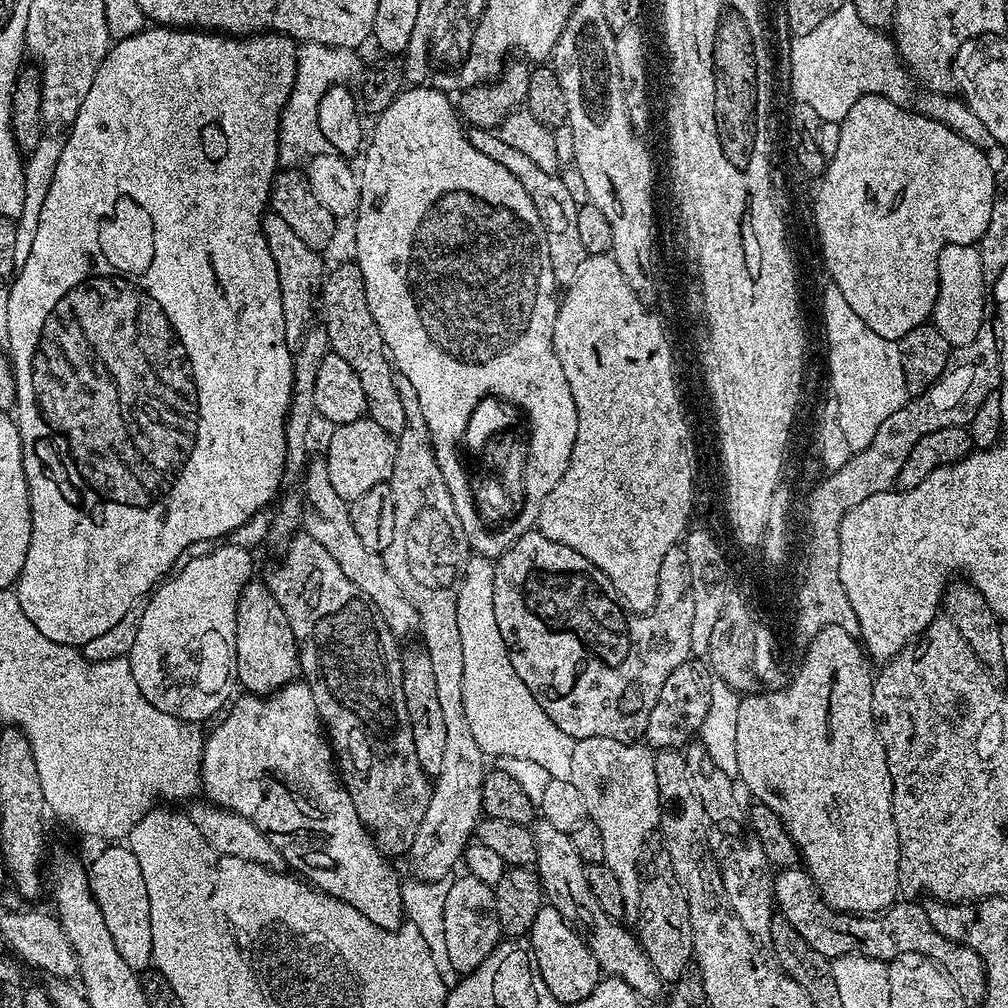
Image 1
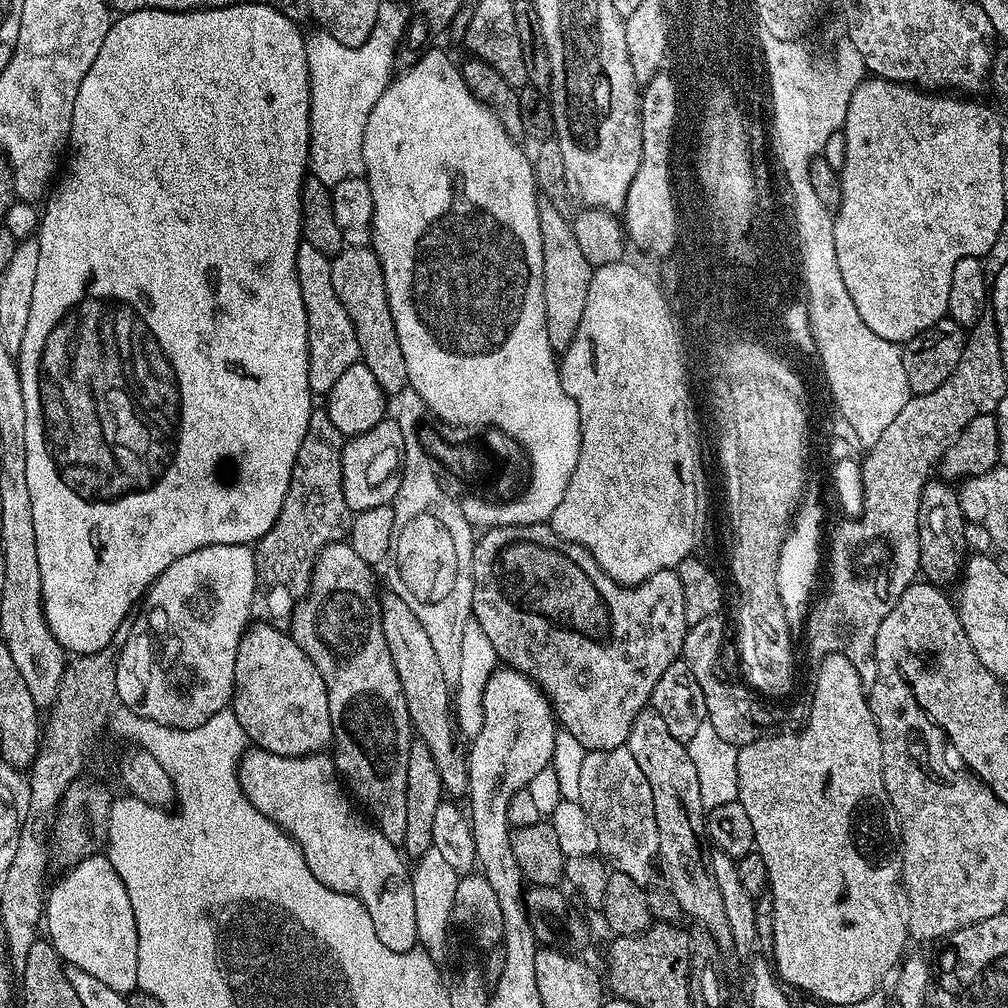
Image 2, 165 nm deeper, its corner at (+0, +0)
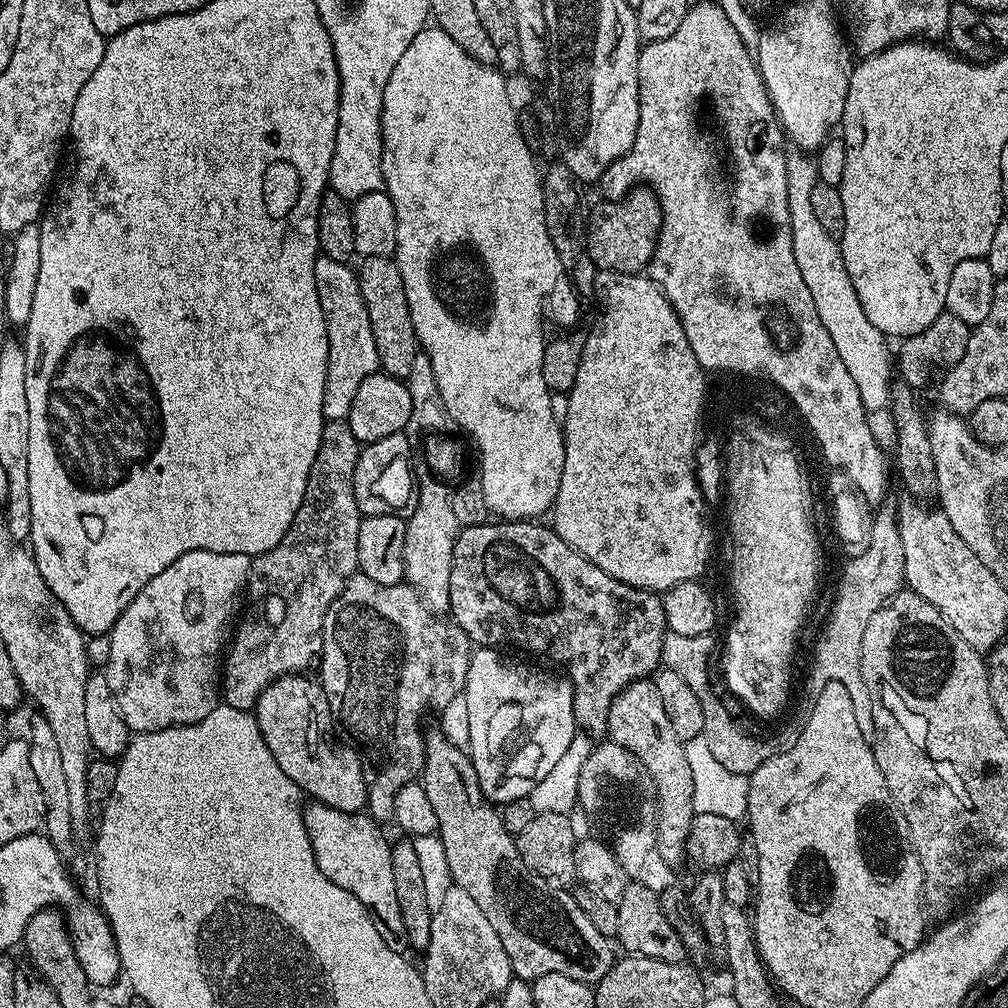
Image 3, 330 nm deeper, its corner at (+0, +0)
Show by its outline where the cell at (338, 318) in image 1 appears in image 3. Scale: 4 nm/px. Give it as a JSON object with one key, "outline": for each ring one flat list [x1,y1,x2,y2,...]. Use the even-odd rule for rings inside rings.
{"outline":[[363,257,358,264,360,289,370,314,370,330,374,334,374,346,378,346,380,367,387,376,407,381,414,370,414,358,418,351,414,322,410,322,410,306,406,302,406,290,402,286,402,274,398,274,395,259]]}

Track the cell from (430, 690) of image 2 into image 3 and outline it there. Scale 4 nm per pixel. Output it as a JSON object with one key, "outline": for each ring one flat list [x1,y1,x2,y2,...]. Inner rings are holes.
{"outline":[[443,731,428,732,424,738,424,770,422,773,422,783,426,790,426,798,430,798,430,806,434,806,434,814,436,815,436,824,438,827,438,835,442,842,442,850,446,854,446,866,450,866,450,874,455,887,466,890,466,894,470,894,470,898,474,898,474,902,478,902,478,906,482,909,482,914,486,914,486,918,490,918,490,924,494,926,494,930,498,930,498,936,502,938,502,946,506,946,506,954,512,963,512,971,519,979,529,982,542,978,542,974,566,974,566,978,574,978,578,982,589,986,595,986,600,983,602,978,606,978,606,974,612,969,614,963,614,955,612,956,613,941,602,935,594,926,594,922,590,922,590,918,586,918,586,914,582,910,582,906,578,906,575,895,569,889,559,888,558,886,550,886,550,882,546,882,546,878,542,878,538,874,534,874,526,866,526,862,522,862,522,854,518,854,518,846,516,838,511,836,506,830,506,826,502,822,500,812,497,805,487,800,482,794,482,786,478,782,478,773,474,771,474,762,471,756,461,745,450,742]]}

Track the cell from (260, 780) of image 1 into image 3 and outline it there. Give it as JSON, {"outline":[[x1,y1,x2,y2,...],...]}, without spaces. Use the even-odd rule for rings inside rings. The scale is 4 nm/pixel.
{"outline":[[312,802,309,808,303,809,304,825,314,850,314,858,318,862,318,870,334,882,334,886,342,886,342,890,350,890,362,906,372,916,372,921,380,928,382,942,386,942,398,953,408,948,406,938,406,922,402,922,402,910,398,910,398,894,394,891,394,866,392,865,392,844,380,833,381,825,367,814,358,812,343,812,319,802]]}

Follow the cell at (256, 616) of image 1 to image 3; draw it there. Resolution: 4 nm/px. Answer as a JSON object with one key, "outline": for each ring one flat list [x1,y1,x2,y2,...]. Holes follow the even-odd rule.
{"outline":[[308,674,276,677,256,700,254,715,270,754,274,754,274,762,282,766,286,778,299,786,301,793,309,792,315,801,334,810,365,811,368,791,360,756,334,731,328,695,319,679,311,680]]}

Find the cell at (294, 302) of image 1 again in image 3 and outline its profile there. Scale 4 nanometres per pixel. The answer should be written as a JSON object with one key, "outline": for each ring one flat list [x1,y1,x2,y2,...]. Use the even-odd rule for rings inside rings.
{"outline":[[323,254,317,256,314,262,314,286,318,290,318,302,322,302,328,335,328,373,322,414,325,421,347,421,350,402,354,402,354,394,358,394,362,378,381,371,378,346,374,346,370,314,362,298,360,277,351,263,343,264]]}

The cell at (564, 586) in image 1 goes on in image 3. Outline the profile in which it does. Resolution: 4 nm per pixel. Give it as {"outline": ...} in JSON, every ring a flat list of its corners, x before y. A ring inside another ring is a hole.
{"outline":[[514,520,465,527,456,537,450,576,450,604,451,619,468,635,473,645,500,648,507,640,513,640,522,651,533,652,536,656,548,655,554,663,561,664,567,679,572,681,577,725,593,738,607,737,610,706,614,698,618,698,618,694,622,694,622,690,634,681,651,677,662,664,662,642,668,627,663,599,655,592,623,584,598,570,594,562,575,552,569,544,562,542,562,538,558,538,551,527,544,525,543,528,540,522],[584,608,642,608,644,630,642,642,638,642,638,652,620,650,620,658,608,658,614,650,610,650,610,642,602,642,602,630,590,630,592,624,588,624,590,620]]}

